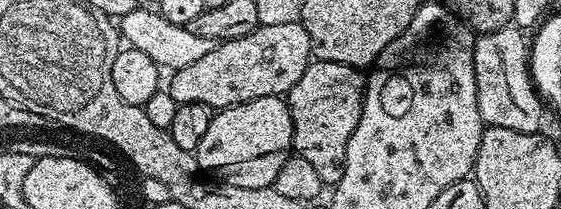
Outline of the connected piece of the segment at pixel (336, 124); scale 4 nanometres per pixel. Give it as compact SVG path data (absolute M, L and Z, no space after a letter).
M311 61L304 76L292 84L285 99L292 116L293 153L312 164L323 187L337 186L340 176L344 176L348 140L352 140L352 132L356 132L356 124L360 124L362 105L366 99L363 71L335 62Z

